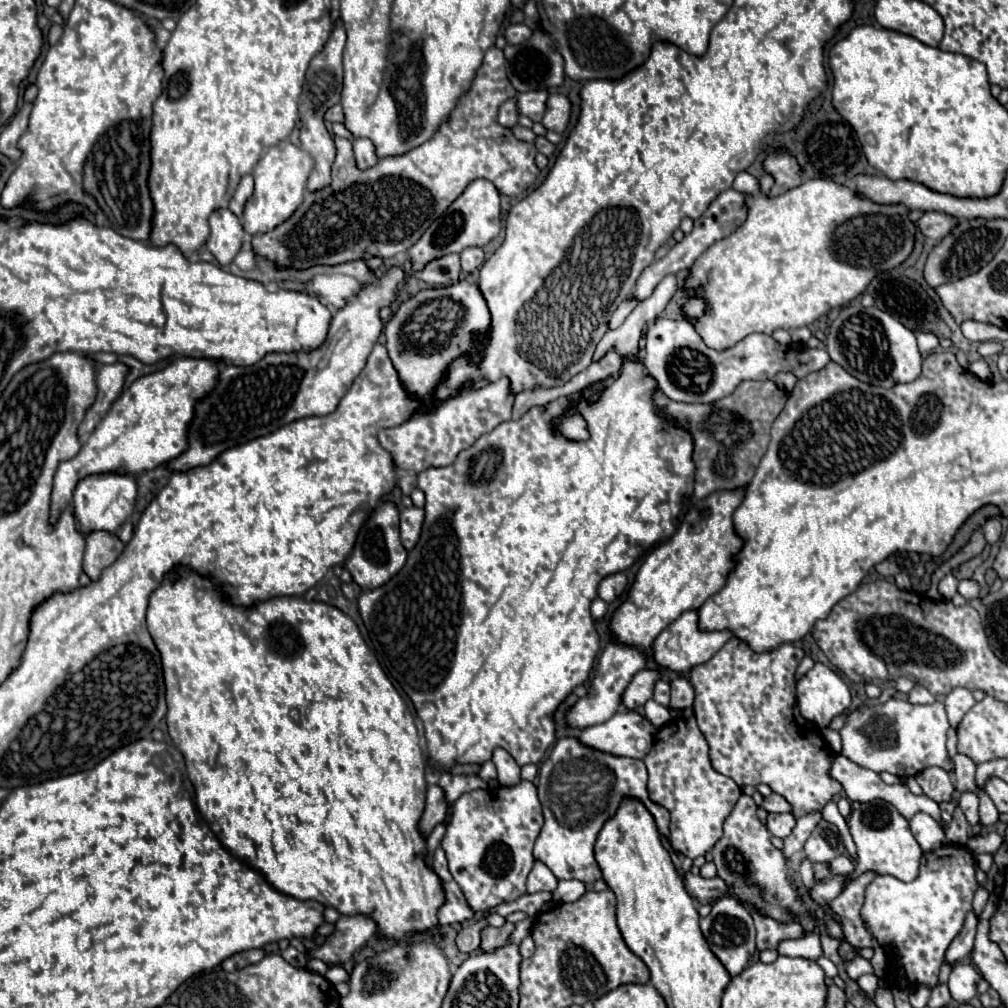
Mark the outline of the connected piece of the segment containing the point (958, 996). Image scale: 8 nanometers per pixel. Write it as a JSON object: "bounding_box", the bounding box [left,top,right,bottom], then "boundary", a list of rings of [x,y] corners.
{"bounding_box":[949,962,981,1004],"boundary":[[[957,962],[949,976],[949,990],[959,1004],[971,1002],[977,996],[977,984],[981,980],[979,970],[969,962]]]}

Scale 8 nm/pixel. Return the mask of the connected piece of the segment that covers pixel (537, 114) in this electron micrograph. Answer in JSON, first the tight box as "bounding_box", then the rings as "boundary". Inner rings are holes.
{"bounding_box":[517,92,547,122],"boundary":[[[523,92],[517,94],[517,110],[519,114],[531,118],[533,122],[541,122],[547,102],[547,92]]]}

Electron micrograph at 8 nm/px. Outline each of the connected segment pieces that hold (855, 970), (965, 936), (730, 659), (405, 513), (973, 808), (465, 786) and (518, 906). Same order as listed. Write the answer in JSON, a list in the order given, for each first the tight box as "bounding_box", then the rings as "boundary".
[{"bounding_box":[847,956,873,980],"boundary":[[[857,956],[857,958],[853,958],[851,962],[847,962],[847,974],[849,974],[849,978],[851,980],[857,980],[861,974],[867,974],[867,972],[873,972],[873,968],[871,968],[871,964],[869,964],[869,960],[865,960],[865,958],[861,958],[861,956]]]},{"bounding_box":[947,912,977,962],"boundary":[[[967,912],[965,918],[965,926],[959,932],[959,936],[951,942],[951,948],[947,950],[947,962],[957,962],[961,958],[967,958],[971,948],[973,948],[973,940],[975,940],[975,932],[977,932],[977,916],[975,912]]]},{"bounding_box":[689,638,843,818],"boundary":[[[731,638],[709,662],[689,672],[689,682],[695,690],[693,712],[699,730],[709,744],[711,766],[719,774],[733,778],[741,788],[747,784],[767,784],[773,792],[781,794],[791,804],[791,814],[795,818],[803,818],[811,812],[821,812],[823,806],[843,790],[839,788],[837,780],[831,780],[831,776],[827,776],[833,752],[827,750],[819,728],[809,720],[803,720],[803,716],[799,714],[795,700],[795,670],[803,656],[803,650],[793,644],[783,644],[771,652],[757,654],[751,652],[741,640]]]},{"bounding_box":[401,506,425,550],"boundary":[[[411,506],[411,508],[401,510],[401,542],[407,550],[413,550],[413,546],[417,544],[423,520],[425,520],[423,508]]]},{"bounding_box":[959,792,979,826],"boundary":[[[969,792],[961,794],[961,798],[959,798],[959,806],[961,806],[961,810],[965,812],[967,822],[969,822],[971,826],[977,826],[977,824],[979,824],[979,814],[977,814],[979,800],[975,800],[975,794],[969,794]]]},{"bounding_box":[439,770,487,804],"boundary":[[[441,770],[439,776],[439,786],[445,790],[447,800],[453,804],[461,794],[477,790],[477,788],[487,788],[487,782],[479,778],[479,774],[469,774],[469,776],[453,776],[445,770]]]},{"bounding_box":[491,892,551,918],"boundary":[[[535,892],[535,894],[523,894],[519,900],[511,904],[501,904],[499,908],[493,908],[491,912],[499,912],[501,916],[507,916],[515,910],[523,910],[527,916],[535,918],[541,912],[541,906],[551,900],[551,892]]]}]

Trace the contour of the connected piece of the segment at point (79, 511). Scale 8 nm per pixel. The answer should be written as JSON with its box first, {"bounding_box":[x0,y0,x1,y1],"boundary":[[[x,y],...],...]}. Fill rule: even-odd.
{"bounding_box":[73,472,137,532],"boundary":[[[107,472],[107,474],[93,474],[79,480],[73,492],[73,514],[77,518],[77,524],[81,532],[91,530],[107,530],[117,532],[121,524],[131,516],[133,504],[137,496],[137,484],[131,474],[119,474],[119,472]]]}

